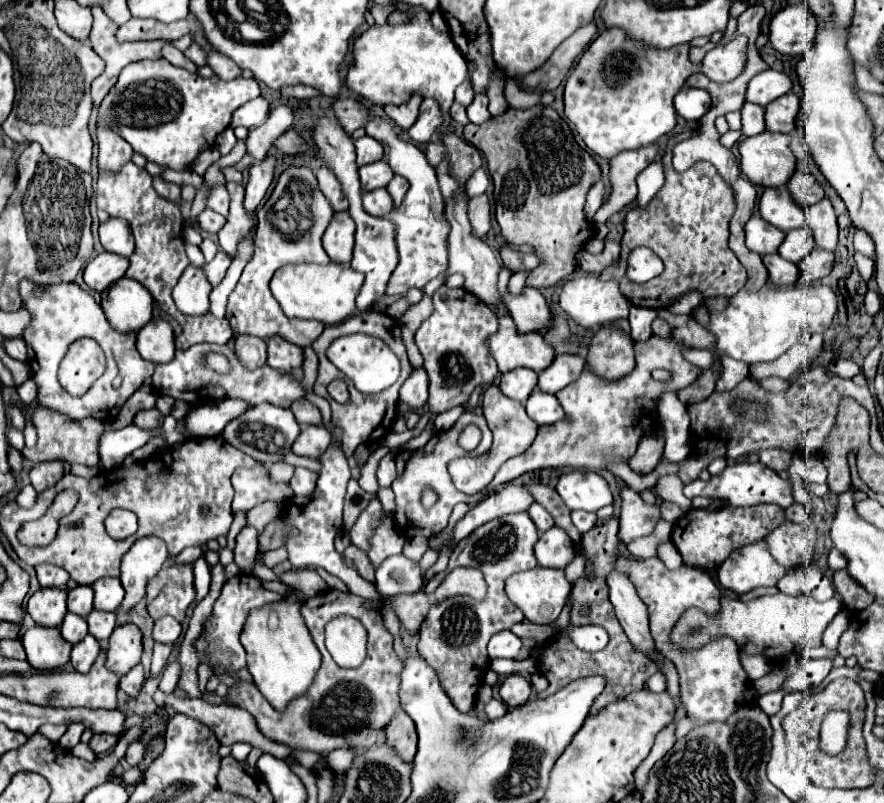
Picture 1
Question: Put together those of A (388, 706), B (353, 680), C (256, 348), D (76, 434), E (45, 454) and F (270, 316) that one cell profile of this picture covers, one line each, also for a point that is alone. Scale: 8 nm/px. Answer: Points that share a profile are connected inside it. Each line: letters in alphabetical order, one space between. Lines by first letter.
A B
C
D E
F

